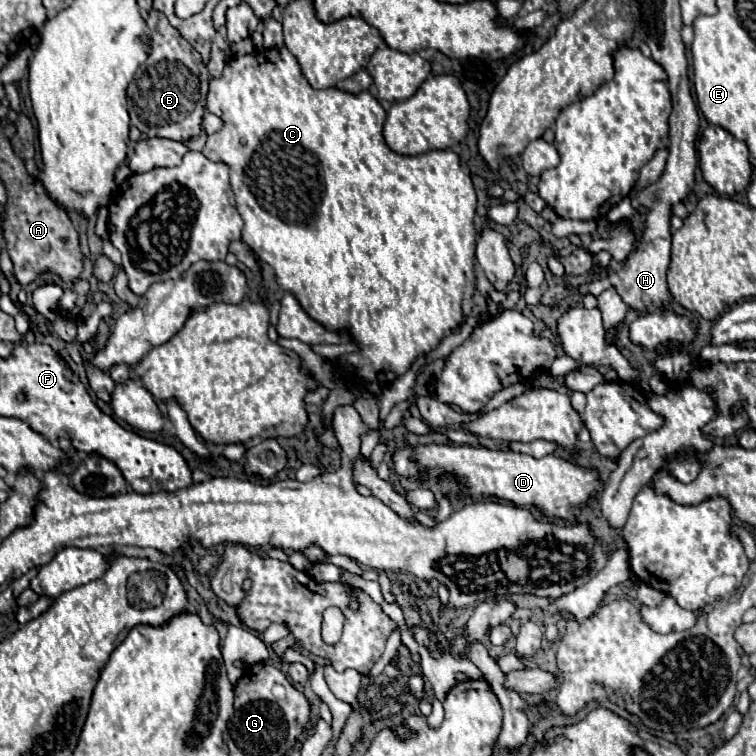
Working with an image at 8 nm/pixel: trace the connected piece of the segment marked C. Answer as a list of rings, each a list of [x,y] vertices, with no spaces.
[[[268,49],[262,53],[248,53],[242,57],[232,57],[224,73],[220,77],[210,79],[208,89],[208,111],[224,119],[224,127],[208,137],[208,145],[204,145],[202,153],[212,159],[226,163],[230,169],[230,187],[236,197],[236,209],[244,219],[242,227],[242,241],[254,251],[260,261],[266,261],[274,273],[276,281],[284,291],[296,295],[302,309],[322,323],[326,329],[332,331],[348,331],[350,337],[360,345],[358,355],[342,355],[342,361],[348,361],[354,367],[356,379],[364,381],[378,381],[382,385],[392,383],[400,377],[416,355],[430,353],[438,347],[444,335],[458,329],[464,319],[470,315],[472,297],[474,297],[474,243],[476,243],[476,227],[474,227],[474,213],[476,213],[476,193],[472,181],[460,171],[460,159],[450,149],[442,151],[428,151],[422,155],[400,155],[392,151],[384,137],[384,121],[386,111],[378,103],[378,99],[370,91],[348,93],[338,87],[328,89],[314,89],[304,79],[296,57],[288,49]]]

